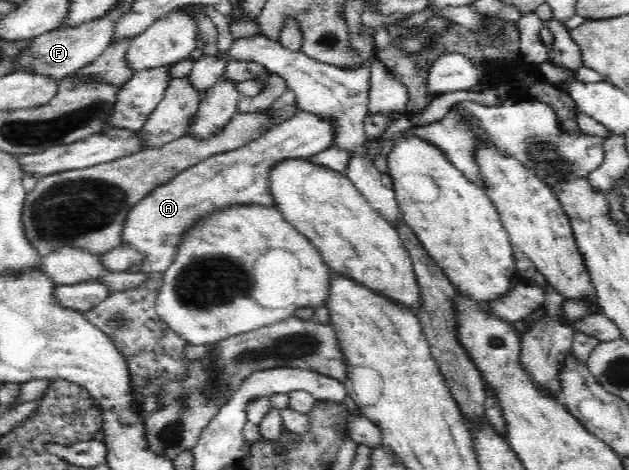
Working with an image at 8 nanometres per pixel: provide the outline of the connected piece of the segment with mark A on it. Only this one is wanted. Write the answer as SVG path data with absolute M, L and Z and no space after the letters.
M299 110L293 118L281 122L246 146L211 155L175 175L169 182L155 188L137 206L129 210L123 243L131 243L147 253L142 272L164 273L177 258L179 244L185 234L203 218L231 206L266 206L276 208L271 189L271 172L285 160L309 158L333 145L332 124L324 118Z

